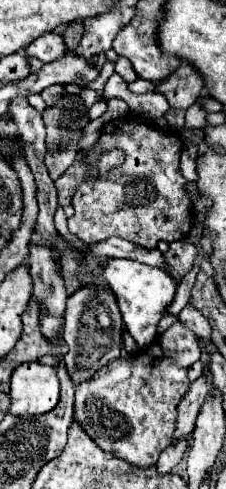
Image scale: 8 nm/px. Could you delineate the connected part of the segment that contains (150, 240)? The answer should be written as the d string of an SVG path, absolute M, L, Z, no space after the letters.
M133 113L113 119L103 127L99 147L119 147L125 151L125 163L109 177L85 181L73 197L75 215L69 219L69 231L85 243L97 243L113 235L123 237L145 249L155 249L161 239L179 241L191 229L191 201L185 193L185 179L179 171L181 141L177 133L161 133L147 119Z

